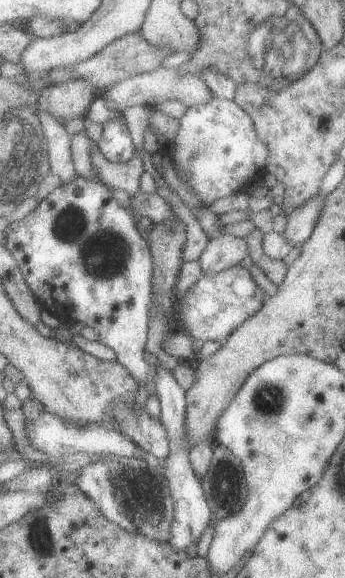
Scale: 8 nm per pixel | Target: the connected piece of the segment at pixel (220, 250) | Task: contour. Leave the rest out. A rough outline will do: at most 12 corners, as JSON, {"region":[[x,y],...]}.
{"region":[[220,234],[201,257],[210,275],[240,265],[250,255],[246,237]]}

